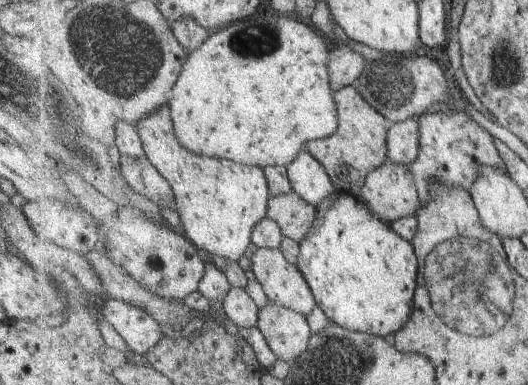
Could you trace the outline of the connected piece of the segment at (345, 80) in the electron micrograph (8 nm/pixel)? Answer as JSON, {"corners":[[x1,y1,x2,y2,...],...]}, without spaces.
{"corners":[[344,43,332,46,329,54,329,74,332,92,335,93,355,82,365,72,367,62,359,52]]}

